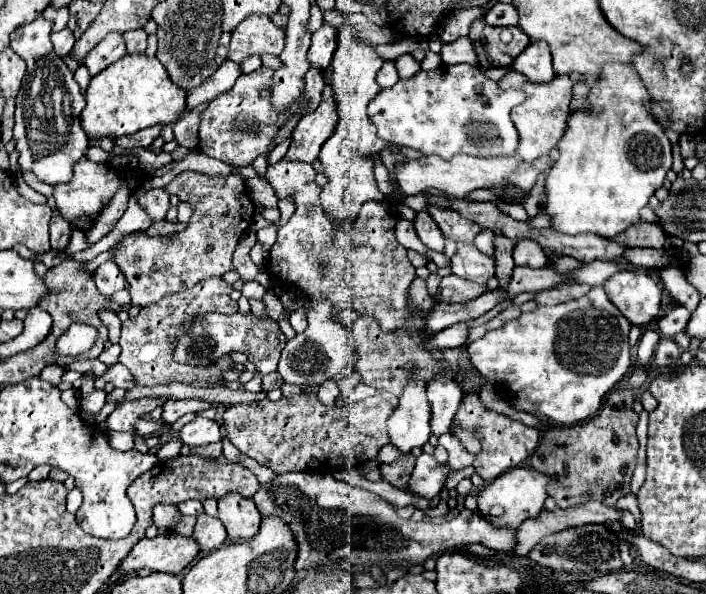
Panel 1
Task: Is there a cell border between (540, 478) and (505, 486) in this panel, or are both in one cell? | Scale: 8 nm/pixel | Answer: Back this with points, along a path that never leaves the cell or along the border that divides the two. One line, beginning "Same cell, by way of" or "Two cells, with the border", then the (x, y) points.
Same cell, by way of (514, 493)

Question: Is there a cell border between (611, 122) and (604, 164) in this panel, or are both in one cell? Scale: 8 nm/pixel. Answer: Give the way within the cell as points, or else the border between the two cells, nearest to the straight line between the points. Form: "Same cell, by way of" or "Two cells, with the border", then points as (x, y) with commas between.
Same cell, by way of (613, 141)

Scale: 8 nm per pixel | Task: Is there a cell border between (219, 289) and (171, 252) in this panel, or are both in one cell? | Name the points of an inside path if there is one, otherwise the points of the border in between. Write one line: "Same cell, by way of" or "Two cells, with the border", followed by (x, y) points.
Two cells, with the border (140, 309), (157, 303), (166, 295), (179, 293), (194, 287), (196, 283), (202, 282), (204, 279), (222, 277)

